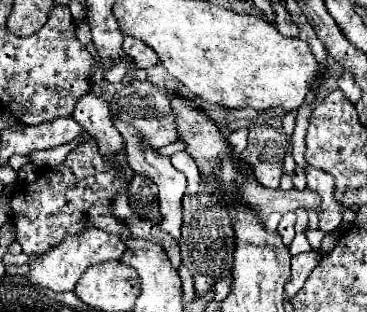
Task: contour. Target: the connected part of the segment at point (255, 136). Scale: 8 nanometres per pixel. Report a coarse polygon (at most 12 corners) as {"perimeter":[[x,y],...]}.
{"perimeter":[[252,123],[240,159],[260,185],[280,185],[290,139]]}

